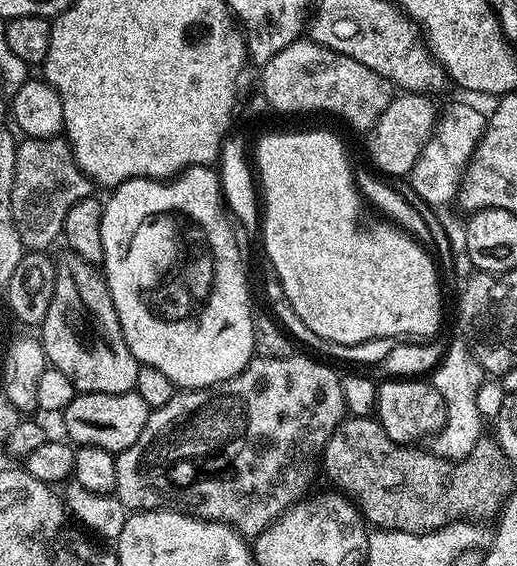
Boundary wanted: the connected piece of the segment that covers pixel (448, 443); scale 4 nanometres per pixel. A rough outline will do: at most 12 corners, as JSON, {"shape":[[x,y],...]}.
{"shape":[[466,342],[444,350],[429,382],[447,419],[430,440],[442,459],[484,438],[483,367]]}

